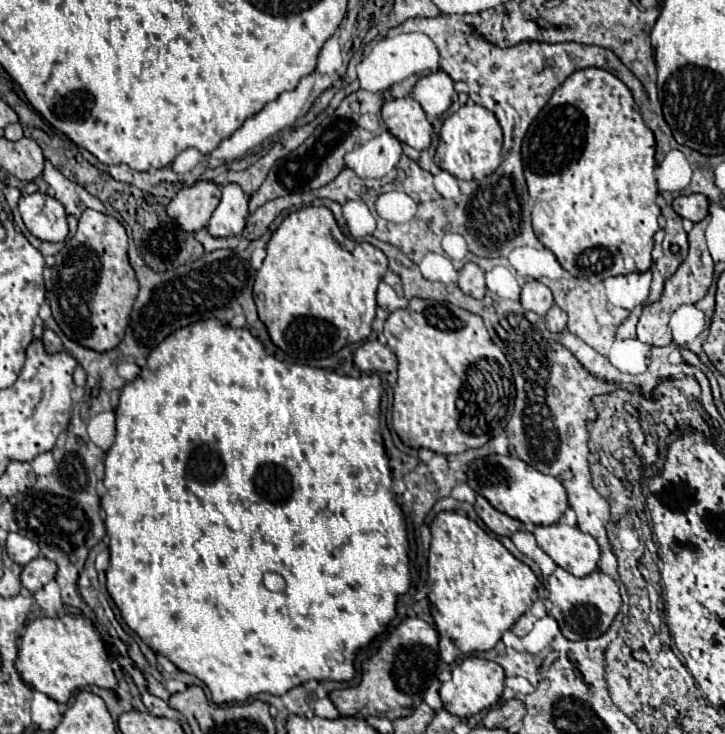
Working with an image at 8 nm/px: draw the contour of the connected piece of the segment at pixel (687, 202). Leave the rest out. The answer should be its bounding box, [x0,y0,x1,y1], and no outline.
[672,193,708,223]

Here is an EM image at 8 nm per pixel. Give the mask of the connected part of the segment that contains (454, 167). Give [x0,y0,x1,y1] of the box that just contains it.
[434,103,502,181]

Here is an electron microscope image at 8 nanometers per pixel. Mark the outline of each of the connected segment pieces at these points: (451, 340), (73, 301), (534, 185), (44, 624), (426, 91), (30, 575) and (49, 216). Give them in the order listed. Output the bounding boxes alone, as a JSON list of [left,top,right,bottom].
[[384,299,514,455],[50,209,138,353],[522,69,661,281],[16,615,118,703],[412,69,455,117],[22,557,58,593],[20,193,68,241]]

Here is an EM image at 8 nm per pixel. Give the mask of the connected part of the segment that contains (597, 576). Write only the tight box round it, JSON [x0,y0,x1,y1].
[548,569,622,641]

